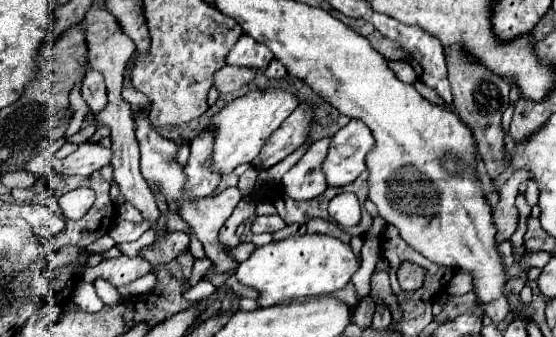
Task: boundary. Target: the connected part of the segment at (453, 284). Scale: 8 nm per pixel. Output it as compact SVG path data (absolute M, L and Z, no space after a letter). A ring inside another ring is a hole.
M456 272L454 274L454 278L448 282L448 286L446 286L446 292L448 294L466 294L466 292L470 292L472 290L472 276L468 276L468 274L464 274L464 272Z

